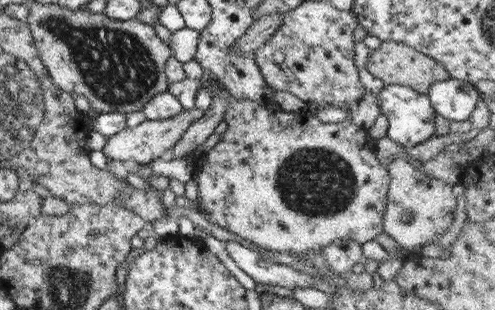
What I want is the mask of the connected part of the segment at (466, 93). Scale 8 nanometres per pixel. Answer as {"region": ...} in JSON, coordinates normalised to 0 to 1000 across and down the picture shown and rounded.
{"region":[[[913,252],[869,271],[861,306],[879,368],[907,390],[945,394],[968,319],[954,268]]]}

